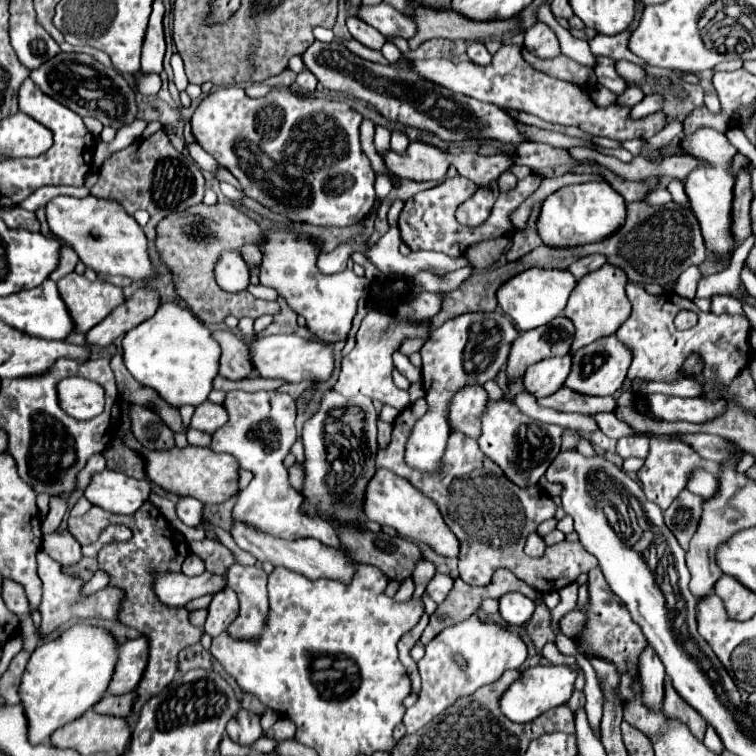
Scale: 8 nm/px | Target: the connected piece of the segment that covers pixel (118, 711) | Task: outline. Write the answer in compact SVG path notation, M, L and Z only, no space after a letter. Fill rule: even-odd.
M107 693L93 709L97 713L109 713L109 715L119 715L119 717L129 717L133 713L133 703L137 699L137 693L125 693L125 695L111 695Z

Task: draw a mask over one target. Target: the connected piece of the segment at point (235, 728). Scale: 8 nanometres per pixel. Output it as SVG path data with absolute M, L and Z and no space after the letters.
M241 711L227 723L227 737L239 745L253 745L261 735L263 729L259 725L259 717L249 711Z

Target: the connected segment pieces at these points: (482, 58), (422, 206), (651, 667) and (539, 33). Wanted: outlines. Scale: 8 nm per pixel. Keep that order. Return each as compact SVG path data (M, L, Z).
M471 43L471 45L467 47L467 55L469 55L469 59L471 59L473 63L477 63L477 65L487 65L487 63L491 61L491 53L485 49L483 43Z
M529 175L527 179L521 179L515 189L499 195L499 199L489 215L489 221L485 221L477 227L467 227L467 225L457 223L455 209L477 191L477 185L473 185L465 177L445 179L441 185L427 189L427 191L421 191L405 201L405 207L399 217L401 239L411 251L439 251L449 257L459 257L465 253L465 249L469 245L479 243L479 241L487 241L487 239L497 239L497 237L503 237L507 231L511 231L511 221L509 221L511 211L517 209L539 187L539 183L541 183L541 179L537 175Z
M647 645L639 655L639 671L641 683L645 683L645 695L649 695L649 703L653 703L653 707L661 707L663 695L661 687L665 681L665 667L651 645Z
M535 23L533 27L529 27L525 31L523 45L527 51L537 55L539 59L551 59L551 57L561 55L559 41L557 41L555 33L545 23Z

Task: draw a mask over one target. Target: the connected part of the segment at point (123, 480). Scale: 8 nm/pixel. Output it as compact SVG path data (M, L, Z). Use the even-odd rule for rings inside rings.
M105 469L97 473L89 487L85 489L85 497L99 505L109 513L133 515L143 503L149 501L151 481L149 479L133 479L119 471Z

